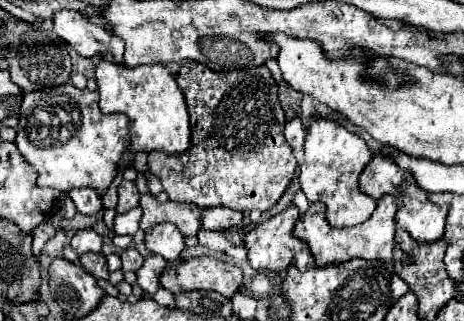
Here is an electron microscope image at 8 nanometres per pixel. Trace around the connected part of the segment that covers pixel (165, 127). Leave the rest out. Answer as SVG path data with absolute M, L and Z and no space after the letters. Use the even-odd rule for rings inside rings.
M102 59L102 62L96 66L95 79L100 92L100 110L104 114L124 112L130 118L132 152L162 150L174 154L190 148L186 100L182 90L174 82L174 76L162 64L124 68L120 64Z

